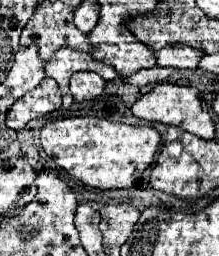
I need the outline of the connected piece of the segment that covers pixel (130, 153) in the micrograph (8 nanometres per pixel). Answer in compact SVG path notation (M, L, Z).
M69 117L51 121L41 129L43 151L75 179L95 189L127 189L139 183L143 171L153 163L161 135L153 127L131 127L99 117Z

